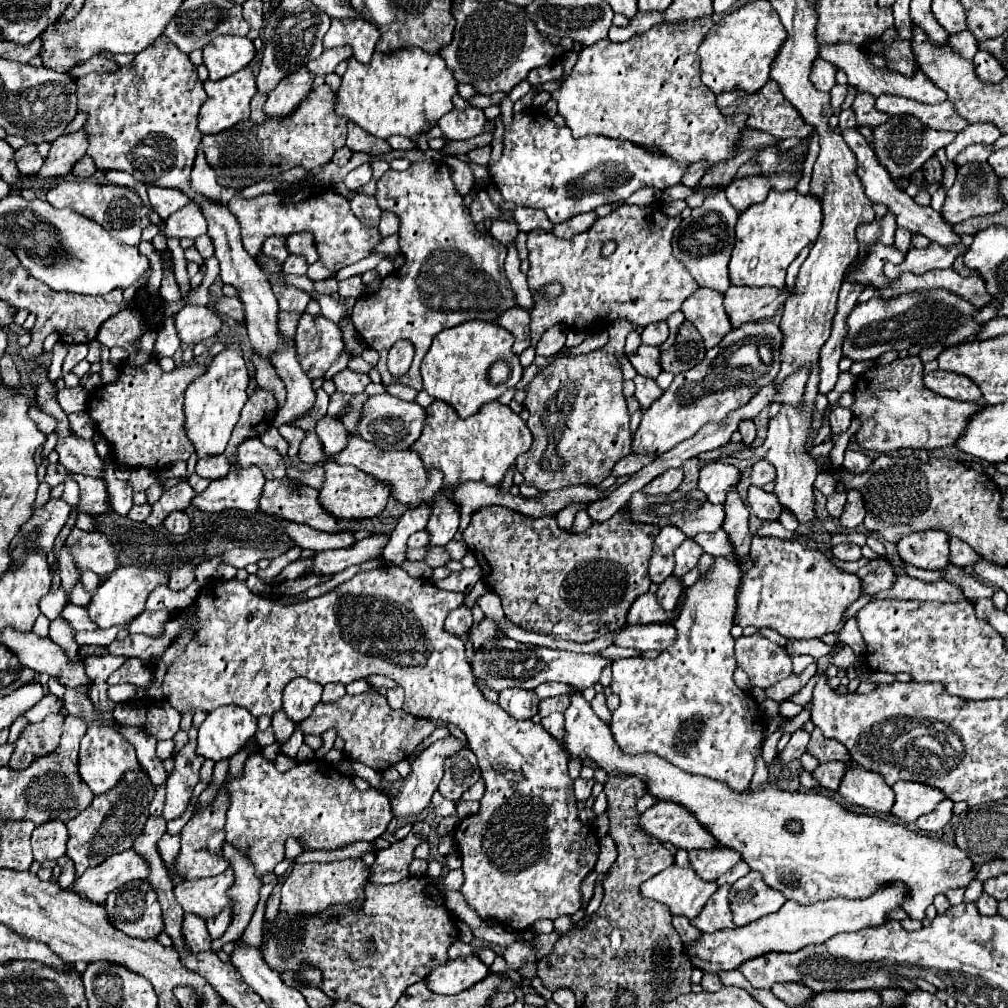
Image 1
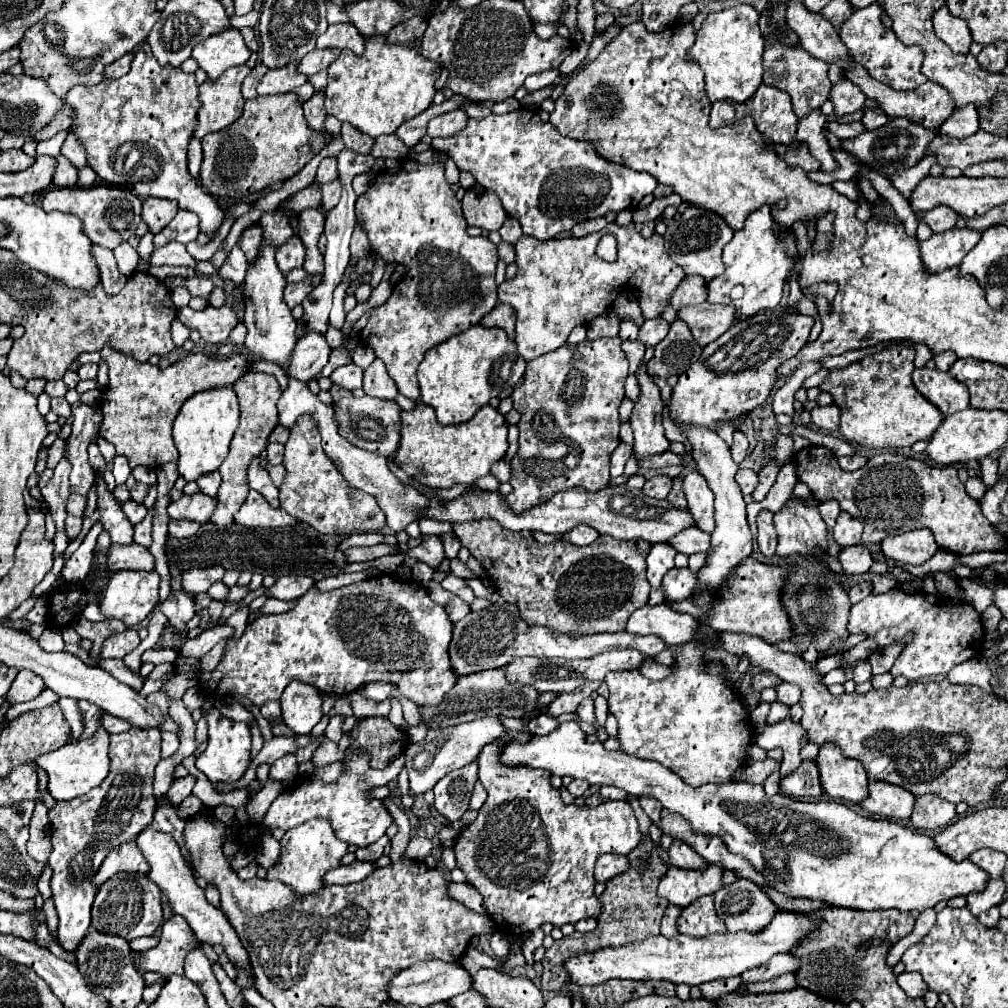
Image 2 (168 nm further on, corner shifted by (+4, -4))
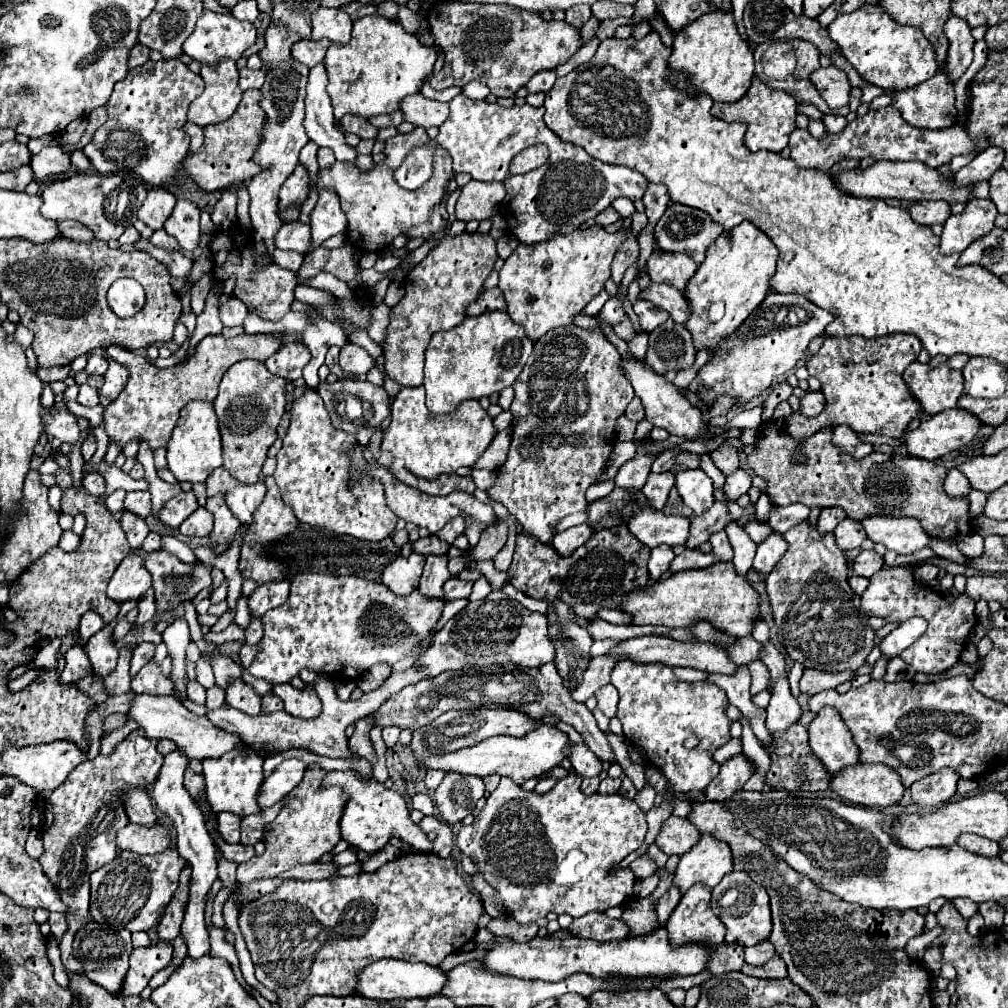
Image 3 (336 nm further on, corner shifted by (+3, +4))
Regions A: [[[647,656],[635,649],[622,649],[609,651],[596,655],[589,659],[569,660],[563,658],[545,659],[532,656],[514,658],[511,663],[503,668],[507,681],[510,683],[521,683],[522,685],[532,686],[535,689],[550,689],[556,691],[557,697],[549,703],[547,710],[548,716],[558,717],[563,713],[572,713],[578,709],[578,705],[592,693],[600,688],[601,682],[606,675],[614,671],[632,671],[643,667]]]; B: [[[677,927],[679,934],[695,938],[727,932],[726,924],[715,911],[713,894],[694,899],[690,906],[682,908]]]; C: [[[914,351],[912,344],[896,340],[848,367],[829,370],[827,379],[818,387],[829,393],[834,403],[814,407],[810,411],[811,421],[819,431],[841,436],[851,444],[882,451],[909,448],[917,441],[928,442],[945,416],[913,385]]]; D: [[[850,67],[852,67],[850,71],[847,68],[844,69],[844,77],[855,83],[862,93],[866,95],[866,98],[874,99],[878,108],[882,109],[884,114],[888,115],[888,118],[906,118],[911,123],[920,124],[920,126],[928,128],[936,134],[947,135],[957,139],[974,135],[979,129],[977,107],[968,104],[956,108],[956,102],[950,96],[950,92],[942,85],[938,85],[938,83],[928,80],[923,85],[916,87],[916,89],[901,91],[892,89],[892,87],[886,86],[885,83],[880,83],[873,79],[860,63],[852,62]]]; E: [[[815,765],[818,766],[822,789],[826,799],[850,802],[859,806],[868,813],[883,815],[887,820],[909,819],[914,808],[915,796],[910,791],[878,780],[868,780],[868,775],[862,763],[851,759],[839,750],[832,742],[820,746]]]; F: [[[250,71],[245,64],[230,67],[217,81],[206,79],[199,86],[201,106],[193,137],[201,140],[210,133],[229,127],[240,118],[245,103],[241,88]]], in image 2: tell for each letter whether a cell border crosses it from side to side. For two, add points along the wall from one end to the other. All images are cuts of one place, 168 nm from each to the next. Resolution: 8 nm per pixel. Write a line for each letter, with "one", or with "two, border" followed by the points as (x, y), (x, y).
A: two, border (600, 682), (585, 681), (568, 692), (558, 694)
B: one
C: two, border (833, 405), (839, 409), (840, 413), (837, 429), (839, 435)
D: two, border (955, 107), (949, 117), (939, 127), (939, 133)
E: two, border (869, 780), (868, 793), (861, 801), (861, 804)
F: one

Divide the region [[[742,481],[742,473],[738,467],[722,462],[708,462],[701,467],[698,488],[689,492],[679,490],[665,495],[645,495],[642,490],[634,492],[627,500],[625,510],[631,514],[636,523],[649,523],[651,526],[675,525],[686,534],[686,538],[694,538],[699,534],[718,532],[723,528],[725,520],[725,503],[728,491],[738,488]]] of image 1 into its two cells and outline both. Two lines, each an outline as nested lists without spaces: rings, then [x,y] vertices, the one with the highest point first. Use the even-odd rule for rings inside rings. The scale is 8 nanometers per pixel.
[[[708,462],[701,467],[698,488],[714,504],[723,504],[728,491],[738,488],[742,473],[738,467],[722,462]]]
[[[700,489],[689,492],[679,490],[665,495],[645,495],[642,490],[634,492],[627,500],[625,510],[631,514],[631,520],[636,523],[649,523],[651,526],[675,525],[686,534],[686,538],[694,538],[699,534],[718,532],[723,528],[725,507],[723,504],[714,504],[707,499]]]

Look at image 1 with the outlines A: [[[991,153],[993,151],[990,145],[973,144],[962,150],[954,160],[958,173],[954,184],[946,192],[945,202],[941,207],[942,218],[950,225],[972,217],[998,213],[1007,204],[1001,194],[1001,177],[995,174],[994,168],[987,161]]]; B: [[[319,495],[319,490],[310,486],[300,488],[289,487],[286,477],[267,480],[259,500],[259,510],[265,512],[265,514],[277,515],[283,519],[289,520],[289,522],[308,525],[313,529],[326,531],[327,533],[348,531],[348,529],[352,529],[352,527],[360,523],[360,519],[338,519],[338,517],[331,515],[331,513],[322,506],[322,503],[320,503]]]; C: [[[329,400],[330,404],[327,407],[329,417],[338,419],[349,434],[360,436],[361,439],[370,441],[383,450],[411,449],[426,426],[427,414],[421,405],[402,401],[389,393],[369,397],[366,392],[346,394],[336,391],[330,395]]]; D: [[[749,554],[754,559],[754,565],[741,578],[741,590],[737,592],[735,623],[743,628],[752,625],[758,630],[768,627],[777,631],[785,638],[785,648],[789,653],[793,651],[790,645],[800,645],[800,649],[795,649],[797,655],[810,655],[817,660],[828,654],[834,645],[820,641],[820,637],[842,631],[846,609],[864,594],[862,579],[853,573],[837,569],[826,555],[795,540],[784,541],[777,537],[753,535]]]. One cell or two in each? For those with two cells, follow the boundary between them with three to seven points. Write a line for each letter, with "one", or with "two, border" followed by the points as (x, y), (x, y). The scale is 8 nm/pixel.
A: two, border (986, 160), (982, 162), (964, 162), (958, 166)
B: one
C: two, border (369, 397), (360, 411), (361, 416), (357, 422), (357, 434)
D: two, border (785, 638), (802, 638), (819, 638)

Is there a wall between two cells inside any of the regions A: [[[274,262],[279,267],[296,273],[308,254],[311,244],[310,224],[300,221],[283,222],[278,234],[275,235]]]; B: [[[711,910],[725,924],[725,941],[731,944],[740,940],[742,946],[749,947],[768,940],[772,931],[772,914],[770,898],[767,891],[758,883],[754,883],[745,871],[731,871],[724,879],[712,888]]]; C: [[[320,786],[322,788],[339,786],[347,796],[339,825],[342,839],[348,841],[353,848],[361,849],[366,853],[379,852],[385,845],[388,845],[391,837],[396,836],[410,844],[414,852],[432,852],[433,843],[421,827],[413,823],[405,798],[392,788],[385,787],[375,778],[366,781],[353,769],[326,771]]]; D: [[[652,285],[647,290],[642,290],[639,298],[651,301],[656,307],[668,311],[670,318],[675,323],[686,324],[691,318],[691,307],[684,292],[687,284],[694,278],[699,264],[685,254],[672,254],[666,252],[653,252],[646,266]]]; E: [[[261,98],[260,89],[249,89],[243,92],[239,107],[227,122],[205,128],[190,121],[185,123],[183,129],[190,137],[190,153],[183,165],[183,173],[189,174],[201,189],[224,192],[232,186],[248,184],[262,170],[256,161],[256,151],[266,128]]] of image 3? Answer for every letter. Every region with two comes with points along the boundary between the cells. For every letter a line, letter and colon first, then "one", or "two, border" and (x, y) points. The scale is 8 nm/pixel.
A: two, border (276, 249), (296, 250), (303, 255)
B: one
C: one
D: two, border (653, 283), (670, 284), (683, 292)
E: two, border (204, 128), (202, 144), (196, 150), (190, 152)

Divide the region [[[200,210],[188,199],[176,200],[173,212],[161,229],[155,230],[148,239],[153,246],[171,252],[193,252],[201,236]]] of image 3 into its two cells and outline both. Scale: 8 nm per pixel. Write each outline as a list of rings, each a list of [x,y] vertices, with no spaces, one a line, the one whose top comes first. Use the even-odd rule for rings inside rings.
[[[181,198],[176,200],[173,212],[165,221],[162,229],[174,237],[181,246],[181,250],[193,252],[193,249],[198,246],[201,236],[199,216],[200,210],[197,205],[188,199]]]
[[[162,228],[155,230],[148,241],[152,243],[153,246],[161,248],[168,253],[183,252],[183,250],[181,250],[181,246],[179,246],[179,243],[176,242],[174,237],[168,235]]]

